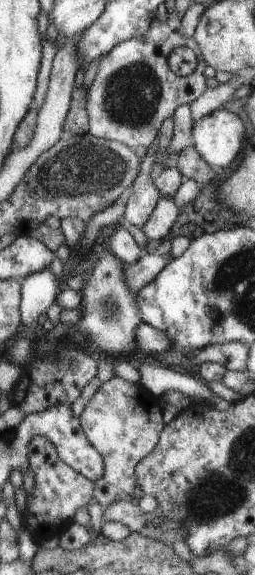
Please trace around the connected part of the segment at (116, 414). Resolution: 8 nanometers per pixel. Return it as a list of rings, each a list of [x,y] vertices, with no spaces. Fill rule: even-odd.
[[[114,376],[100,385],[98,391],[86,402],[79,420],[96,451],[103,457],[104,471],[95,481],[94,499],[102,507],[126,500],[136,489],[137,466],[157,447],[162,423],[162,409],[158,399],[146,395],[141,383],[130,383],[120,376]]]

